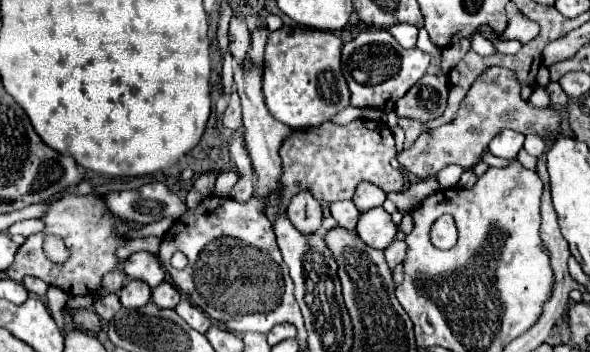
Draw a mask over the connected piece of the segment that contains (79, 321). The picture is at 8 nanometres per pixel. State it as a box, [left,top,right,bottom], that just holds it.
[72,309,100,335]

